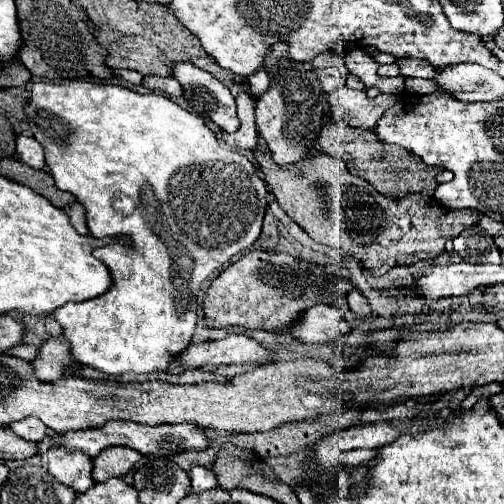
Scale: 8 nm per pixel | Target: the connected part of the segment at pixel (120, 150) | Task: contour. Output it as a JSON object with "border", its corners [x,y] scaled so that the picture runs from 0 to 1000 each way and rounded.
{"border":[[[147,159],[147,163],[123,163],[123,167],[107,167],[107,163],[71,163],[63,171],[63,194],[52,202],[52,234],[60,246],[60,258],[67,266],[67,274],[83,286],[87,302],[91,302],[91,325],[99,333],[99,345],[111,361],[111,369],[127,381],[143,381],[155,401],[167,409],[171,417],[171,444],[175,456],[187,472],[258,472],[258,484],[242,484],[242,480],[218,480],[194,496],[187,496],[187,508],[198,512],[218,544],[222,544],[222,567],[198,583],[194,591],[183,595],[167,595],[167,599],[139,599],[127,603],[123,611],[115,611],[107,619],[107,631],[119,639],[119,647],[127,651],[127,667],[131,675],[143,683],[143,698],[147,710],[159,714],[171,726],[183,726],[198,738],[214,738],[214,742],[246,742],[246,738],[270,738],[270,742],[290,742],[290,738],[306,738],[310,730],[333,730],[341,722],[341,714],[349,710],[349,702],[369,690],[377,683],[381,659],[389,651],[389,583],[397,575],[397,560],[405,560],[433,528],[448,524],[464,504],[496,492],[508,472],[516,468],[516,452],[520,452],[520,437],[524,437],[524,421],[528,421],[528,361],[512,349],[504,325],[464,302],[464,298],[448,298],[433,286],[425,262],[405,246],[405,238],[397,230],[385,230],[377,222],[369,222],[365,214],[357,214],[353,206],[345,206],[337,194],[321,190],[321,187],[278,187],[278,183],[262,183],[246,171],[222,171],[222,167],[187,167],[187,163],[163,163],[163,159]]]}

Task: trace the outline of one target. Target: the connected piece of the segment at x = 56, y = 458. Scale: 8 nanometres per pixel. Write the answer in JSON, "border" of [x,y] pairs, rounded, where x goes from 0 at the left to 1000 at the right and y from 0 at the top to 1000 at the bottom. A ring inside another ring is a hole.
{"border":[[[99,889],[95,905],[95,937],[123,960],[143,964],[151,976],[171,976],[190,956],[183,948],[183,909],[159,893],[135,889]]]}

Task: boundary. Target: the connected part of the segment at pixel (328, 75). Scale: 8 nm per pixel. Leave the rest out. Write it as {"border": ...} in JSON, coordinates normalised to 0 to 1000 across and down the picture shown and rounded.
{"border":[[[659,131],[659,135],[631,135],[627,139],[631,147],[631,159],[639,167],[639,179],[651,187],[651,183],[663,183],[667,175],[679,175],[687,171],[687,151],[690,151],[690,139],[683,131]]]}

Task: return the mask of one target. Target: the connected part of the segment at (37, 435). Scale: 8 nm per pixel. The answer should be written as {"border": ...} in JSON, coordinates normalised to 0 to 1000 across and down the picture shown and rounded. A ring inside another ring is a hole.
{"border":[[[52,829],[36,841],[20,841],[20,853],[32,857],[36,865],[44,865],[48,873],[63,873],[63,877],[79,877],[95,865],[95,845],[83,841],[83,833],[75,829]]]}

